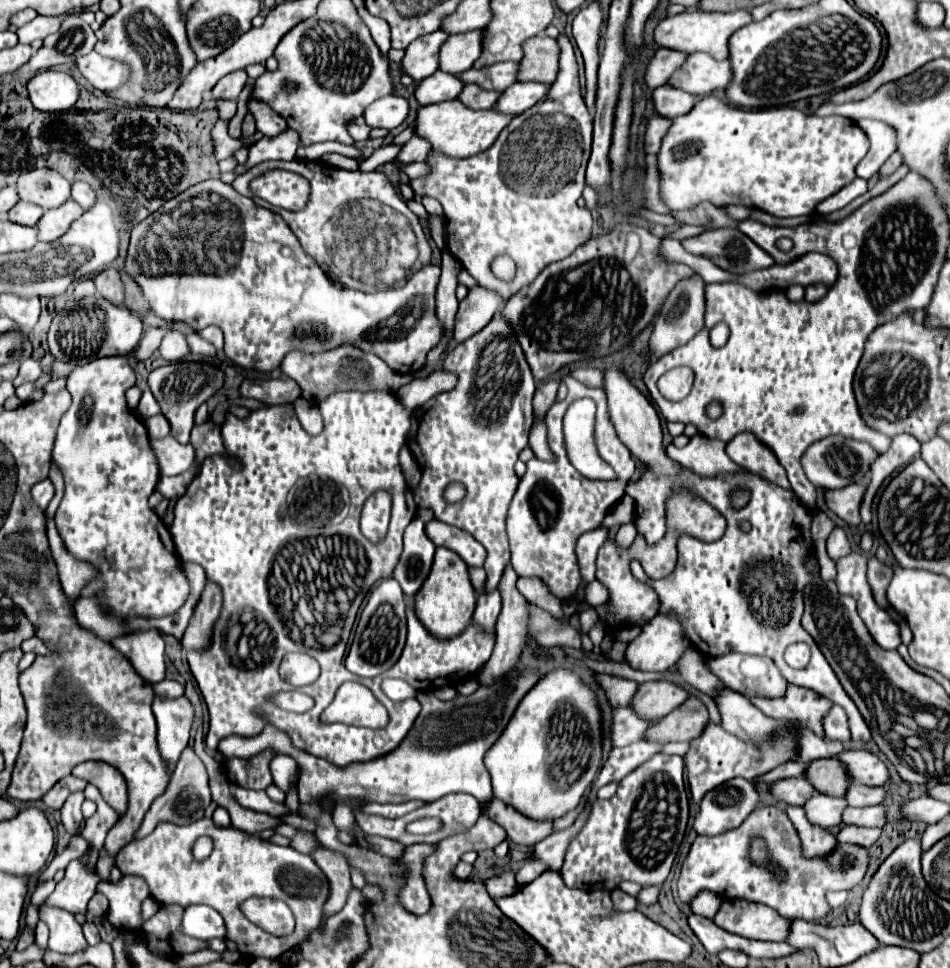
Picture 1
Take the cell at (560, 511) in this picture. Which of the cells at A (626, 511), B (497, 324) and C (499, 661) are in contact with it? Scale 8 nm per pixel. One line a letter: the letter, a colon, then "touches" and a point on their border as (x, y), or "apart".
A: touches (611, 508)
B: touches (505, 521)
C: touches (514, 569)

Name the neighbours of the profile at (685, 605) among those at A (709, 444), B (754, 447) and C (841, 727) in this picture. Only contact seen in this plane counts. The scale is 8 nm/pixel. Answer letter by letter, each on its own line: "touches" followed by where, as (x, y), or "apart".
A: touches (711, 477)
B: touches (766, 479)
C: touches (847, 718)

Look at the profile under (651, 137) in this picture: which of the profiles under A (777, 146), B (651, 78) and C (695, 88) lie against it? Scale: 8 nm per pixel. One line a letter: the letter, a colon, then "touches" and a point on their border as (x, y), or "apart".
A: touches (662, 137)
B: apart
C: apart

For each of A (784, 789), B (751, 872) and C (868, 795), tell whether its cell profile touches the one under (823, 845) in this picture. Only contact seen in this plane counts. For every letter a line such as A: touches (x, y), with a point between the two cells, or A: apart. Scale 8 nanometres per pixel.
A: touches (793, 805)
B: touches (800, 840)
C: apart

